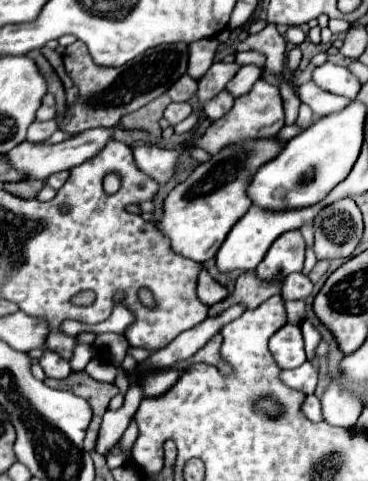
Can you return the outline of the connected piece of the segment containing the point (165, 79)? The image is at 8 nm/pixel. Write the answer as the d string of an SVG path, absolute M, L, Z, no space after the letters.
M77 40L71 46L65 48L63 54L65 70L69 78L77 84L79 88L79 100L71 106L69 122L65 122L61 116L57 118L57 128L63 130L65 134L79 134L87 128L97 128L97 126L117 126L119 118L143 108L157 96L165 94L173 82L177 82L185 72L187 72L187 62L189 62L189 44L177 42L177 44L167 44L167 46L157 46L135 58L133 62L119 66L119 68L101 68L97 66L91 56L87 46Z

